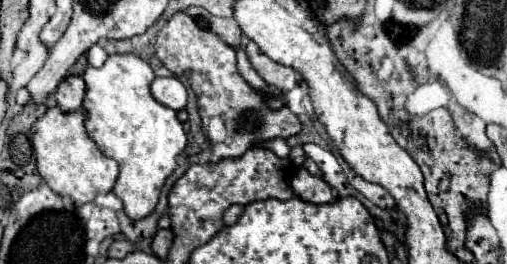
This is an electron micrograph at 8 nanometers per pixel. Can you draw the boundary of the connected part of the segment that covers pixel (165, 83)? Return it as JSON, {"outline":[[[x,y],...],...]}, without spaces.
{"outline":[[[155,77],[151,83],[151,95],[173,111],[183,109],[187,103],[187,89],[177,77]]]}

